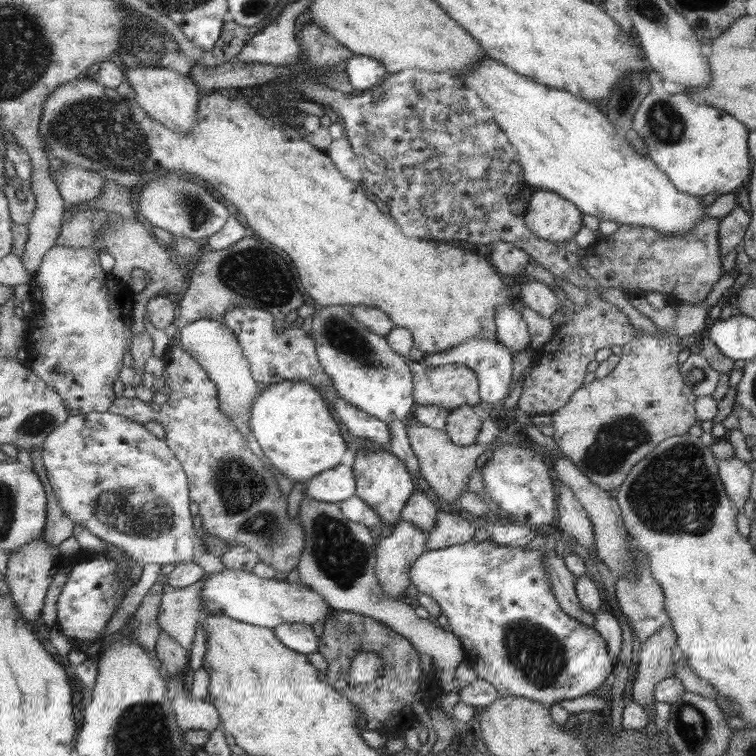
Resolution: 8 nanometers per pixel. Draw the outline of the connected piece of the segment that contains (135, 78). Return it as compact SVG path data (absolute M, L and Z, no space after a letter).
M137 64L127 70L126 79L136 93L135 102L152 120L160 122L168 130L174 130L178 134L188 134L196 126L198 100L202 96L202 91L188 75L180 74L171 68Z

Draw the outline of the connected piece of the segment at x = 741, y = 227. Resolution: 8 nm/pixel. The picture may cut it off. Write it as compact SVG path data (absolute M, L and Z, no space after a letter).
M738 204L726 218L719 220L720 252L724 256L731 250L737 250L738 244L745 238L745 232L749 228L750 219L751 216Z

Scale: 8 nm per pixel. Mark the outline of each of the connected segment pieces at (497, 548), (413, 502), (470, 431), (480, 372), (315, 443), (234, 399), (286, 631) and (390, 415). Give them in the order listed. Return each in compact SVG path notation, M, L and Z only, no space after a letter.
M475 541L460 543L454 546L447 546L438 550L426 550L422 556L417 558L410 572L410 585L414 584L419 593L426 594L436 600L442 613L448 618L448 630L452 631L463 644L463 650L466 652L466 659L471 662L474 672L479 678L490 682L497 690L499 697L518 696L522 698L532 699L534 702L543 703L547 707L554 703L560 703L562 700L572 700L578 696L584 696L594 692L597 688L604 684L610 684L613 678L613 668L616 661L612 660L611 652L608 651L608 644L604 641L599 631L594 630L592 626L584 626L576 619L572 619L567 612L559 605L558 598L554 592L550 582L548 582L548 574L543 563L545 552L538 548L536 550L527 550L524 547L502 546L498 543L490 541Z
M422 490L416 491L411 494L410 500L404 505L400 520L408 521L423 531L432 532L438 510L440 509Z
M462 405L450 412L444 430L456 446L470 446L476 442L482 420L470 405Z
M472 337L452 349L440 351L439 353L426 354L420 363L428 366L442 366L446 364L461 364L467 366L476 372L479 383L479 398L488 404L499 403L508 392L508 387L512 383L512 358L513 352L498 338L487 339L480 337Z
M285 381L268 386L260 394L256 401L256 410L252 410L252 430L256 430L256 440L262 446L262 452L268 456L268 460L286 476L304 482L311 478L338 466L342 462L342 456L346 452L346 442L340 434L340 428L336 420L332 418L326 402L322 400L321 392L316 392L314 386L299 381Z
M201 318L180 330L180 342L184 351L194 356L211 376L212 382L218 386L219 409L244 434L250 434L250 410L254 396L258 392L256 380L252 380L251 365L243 354L239 339L223 322L216 319Z
M285 623L284 625L278 625L273 630L276 638L279 638L284 646L297 654L318 652L319 638L315 636L310 625Z
M344 305L318 306L312 324L319 361L339 395L382 422L405 421L415 403L415 380L407 358L394 350L386 336L368 330Z

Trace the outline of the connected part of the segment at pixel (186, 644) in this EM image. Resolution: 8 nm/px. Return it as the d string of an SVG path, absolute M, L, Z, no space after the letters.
M204 581L182 589L166 586L161 600L158 627L188 652L200 626Z

